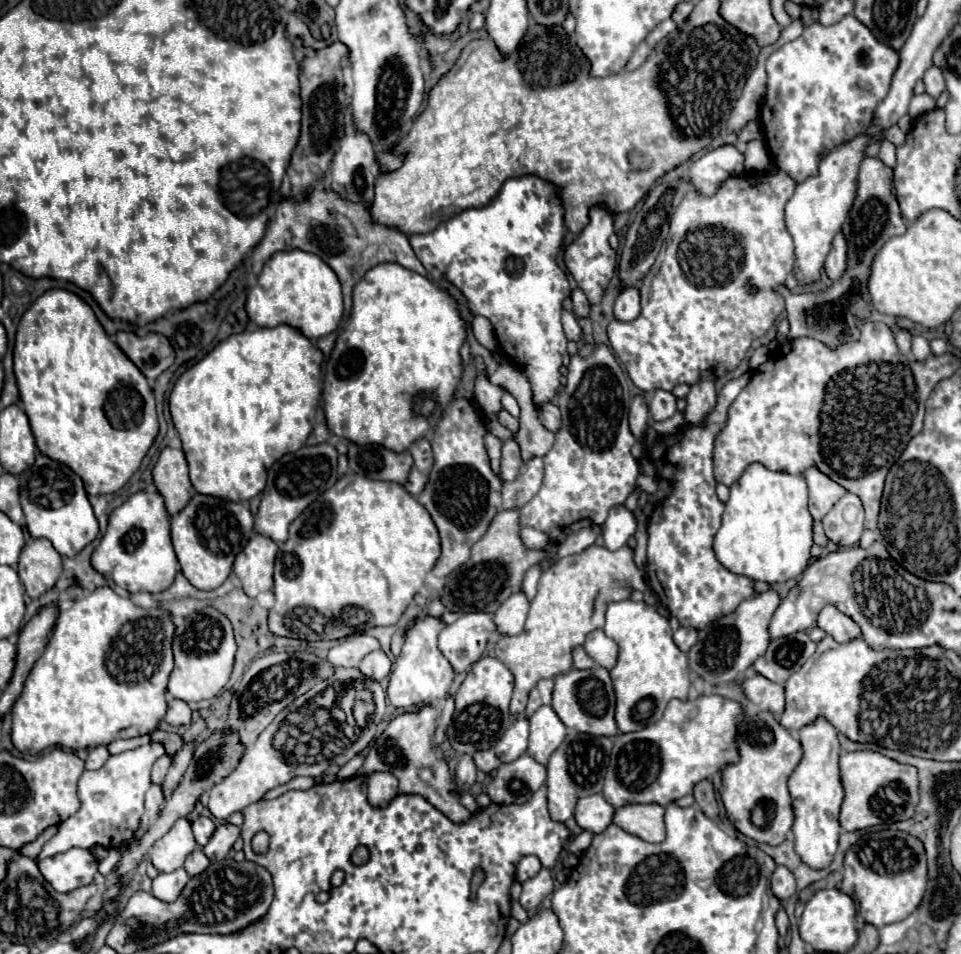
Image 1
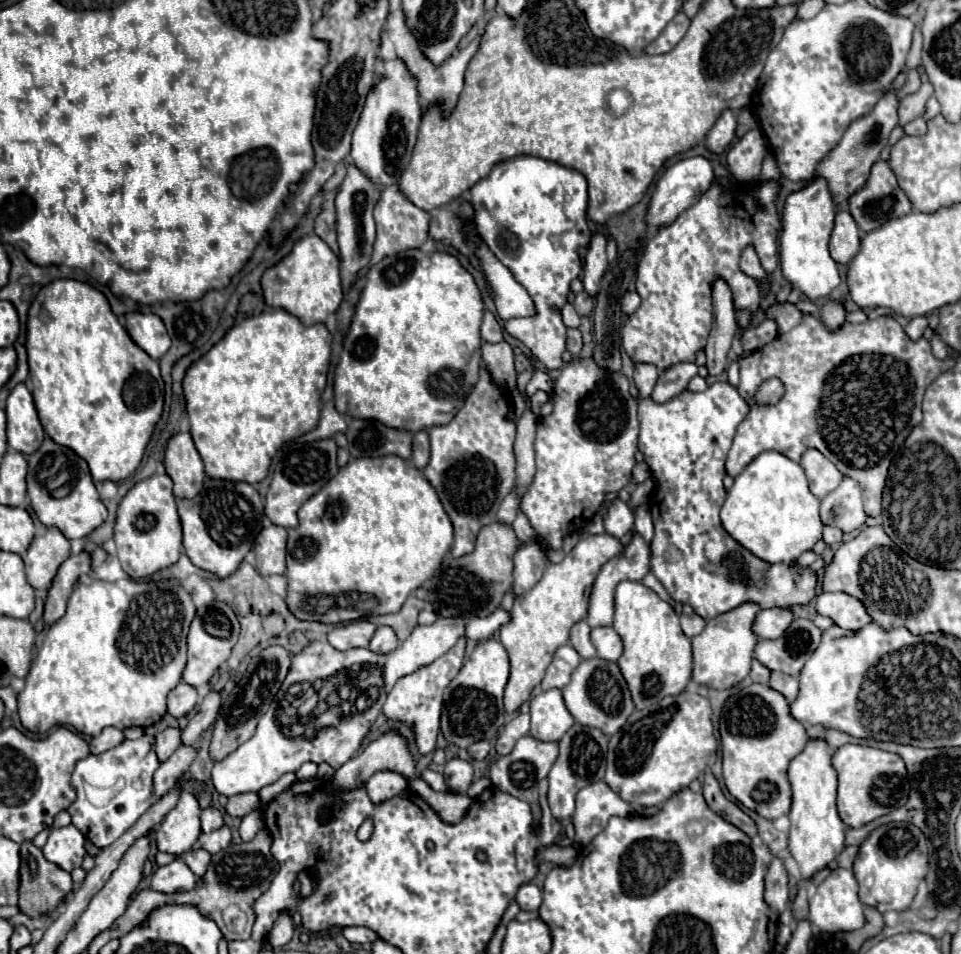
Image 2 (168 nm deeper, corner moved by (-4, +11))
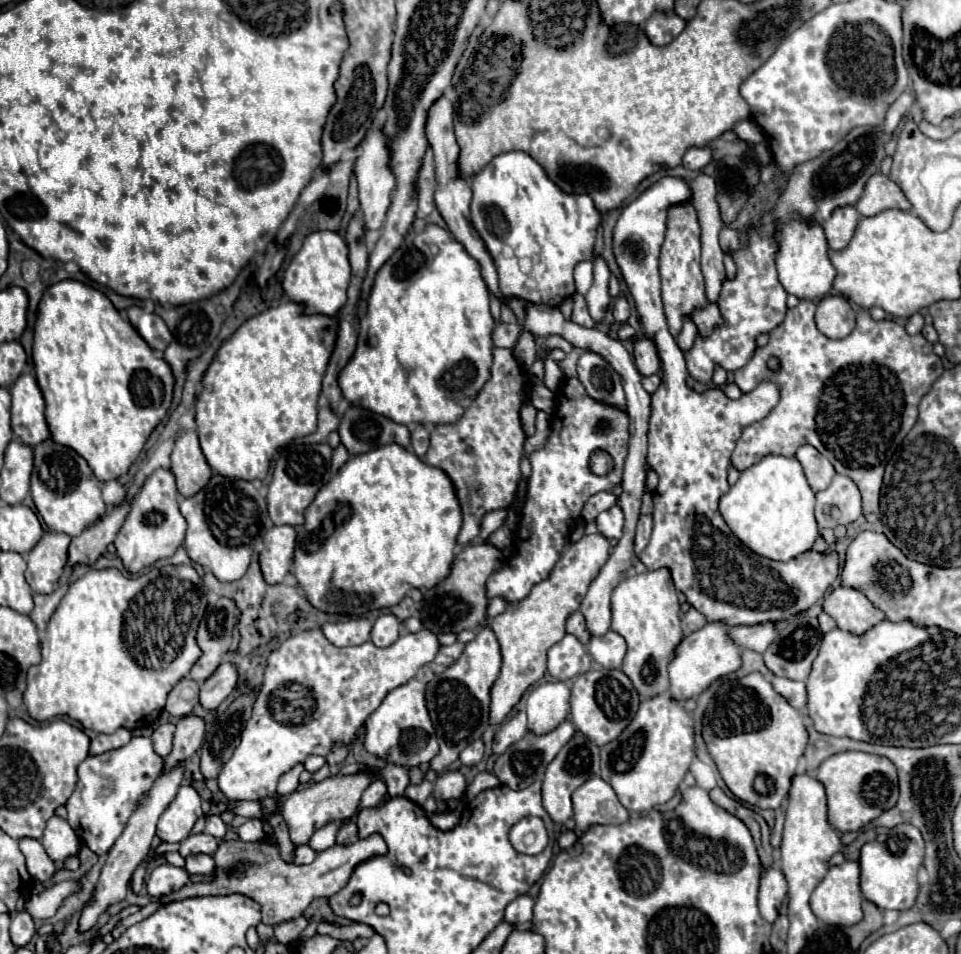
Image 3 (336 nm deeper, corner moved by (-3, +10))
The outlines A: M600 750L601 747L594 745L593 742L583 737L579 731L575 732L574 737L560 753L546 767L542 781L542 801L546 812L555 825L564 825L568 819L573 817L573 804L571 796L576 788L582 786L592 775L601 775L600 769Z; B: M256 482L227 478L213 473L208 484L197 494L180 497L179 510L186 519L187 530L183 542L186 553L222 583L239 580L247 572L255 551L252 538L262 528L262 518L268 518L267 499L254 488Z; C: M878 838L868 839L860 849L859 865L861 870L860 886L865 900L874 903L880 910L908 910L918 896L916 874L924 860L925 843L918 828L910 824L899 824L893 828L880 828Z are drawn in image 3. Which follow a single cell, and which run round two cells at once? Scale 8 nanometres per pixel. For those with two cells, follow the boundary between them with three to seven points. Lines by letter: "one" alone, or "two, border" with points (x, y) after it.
A: one
B: one
C: one

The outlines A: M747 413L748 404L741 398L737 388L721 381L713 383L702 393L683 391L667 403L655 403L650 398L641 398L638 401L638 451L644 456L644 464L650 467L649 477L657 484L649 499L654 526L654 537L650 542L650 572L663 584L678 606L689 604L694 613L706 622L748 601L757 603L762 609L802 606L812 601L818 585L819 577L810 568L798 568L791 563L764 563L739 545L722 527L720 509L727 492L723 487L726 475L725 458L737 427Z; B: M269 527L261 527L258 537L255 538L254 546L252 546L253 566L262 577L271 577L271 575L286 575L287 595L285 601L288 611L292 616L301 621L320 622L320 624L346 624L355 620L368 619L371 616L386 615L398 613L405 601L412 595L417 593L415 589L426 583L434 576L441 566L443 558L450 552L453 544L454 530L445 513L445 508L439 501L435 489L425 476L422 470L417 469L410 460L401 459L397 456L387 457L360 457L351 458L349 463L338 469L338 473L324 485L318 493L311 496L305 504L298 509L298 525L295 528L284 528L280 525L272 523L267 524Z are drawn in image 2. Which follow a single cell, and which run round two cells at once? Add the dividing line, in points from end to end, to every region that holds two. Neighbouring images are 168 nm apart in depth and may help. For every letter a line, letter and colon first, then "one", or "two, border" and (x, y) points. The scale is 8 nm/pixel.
A: one
B: two, border (287, 529), (285, 552), (285, 574)

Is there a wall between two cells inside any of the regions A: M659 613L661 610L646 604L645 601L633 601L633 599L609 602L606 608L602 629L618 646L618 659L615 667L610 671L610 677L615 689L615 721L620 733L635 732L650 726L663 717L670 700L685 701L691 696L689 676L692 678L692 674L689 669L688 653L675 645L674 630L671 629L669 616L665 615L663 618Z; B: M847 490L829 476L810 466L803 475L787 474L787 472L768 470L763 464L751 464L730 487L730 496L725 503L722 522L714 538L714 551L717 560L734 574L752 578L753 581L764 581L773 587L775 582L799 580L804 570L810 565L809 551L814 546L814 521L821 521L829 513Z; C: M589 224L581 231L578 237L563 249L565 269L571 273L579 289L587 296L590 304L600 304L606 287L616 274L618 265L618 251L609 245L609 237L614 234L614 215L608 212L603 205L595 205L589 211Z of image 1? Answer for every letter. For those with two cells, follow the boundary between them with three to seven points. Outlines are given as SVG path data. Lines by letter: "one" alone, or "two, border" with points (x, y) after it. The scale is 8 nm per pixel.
A: one
B: two, border (803, 474), (807, 484), (807, 508), (814, 520)
C: one

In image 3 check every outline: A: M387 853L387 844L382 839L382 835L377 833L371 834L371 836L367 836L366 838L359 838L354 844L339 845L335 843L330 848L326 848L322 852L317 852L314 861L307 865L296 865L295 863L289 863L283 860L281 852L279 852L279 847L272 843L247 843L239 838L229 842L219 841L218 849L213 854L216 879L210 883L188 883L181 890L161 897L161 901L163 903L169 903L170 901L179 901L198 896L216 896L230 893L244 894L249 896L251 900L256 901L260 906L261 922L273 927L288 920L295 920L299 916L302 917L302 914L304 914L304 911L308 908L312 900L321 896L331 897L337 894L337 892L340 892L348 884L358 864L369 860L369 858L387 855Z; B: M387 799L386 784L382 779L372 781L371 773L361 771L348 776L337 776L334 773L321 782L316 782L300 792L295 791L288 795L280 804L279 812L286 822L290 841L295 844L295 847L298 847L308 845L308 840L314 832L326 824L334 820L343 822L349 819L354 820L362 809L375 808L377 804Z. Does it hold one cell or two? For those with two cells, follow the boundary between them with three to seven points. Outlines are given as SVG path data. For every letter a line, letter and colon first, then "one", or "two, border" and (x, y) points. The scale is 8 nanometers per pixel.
A: one
B: two, border (371, 780), (362, 791), (357, 807), (351, 816), (352, 818)

